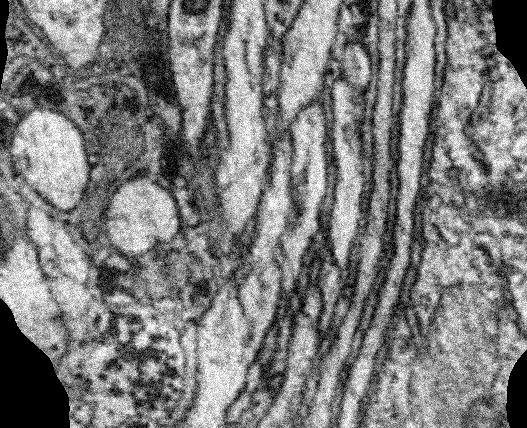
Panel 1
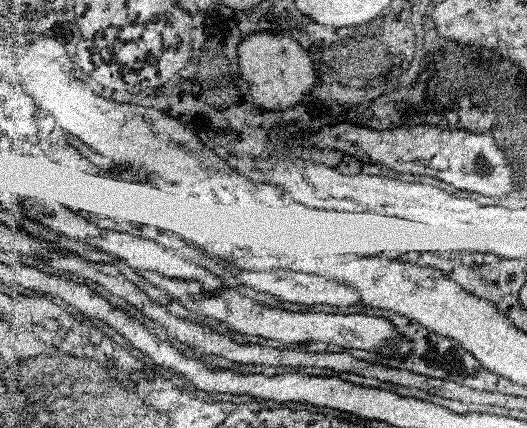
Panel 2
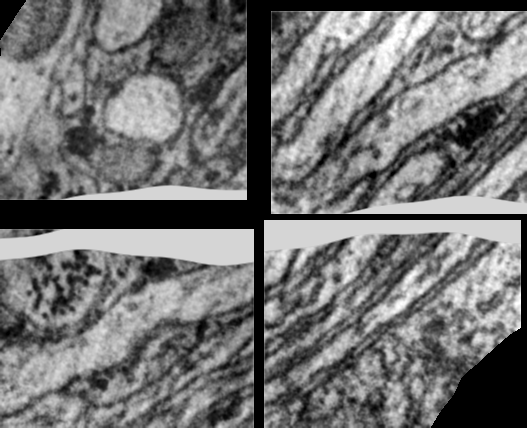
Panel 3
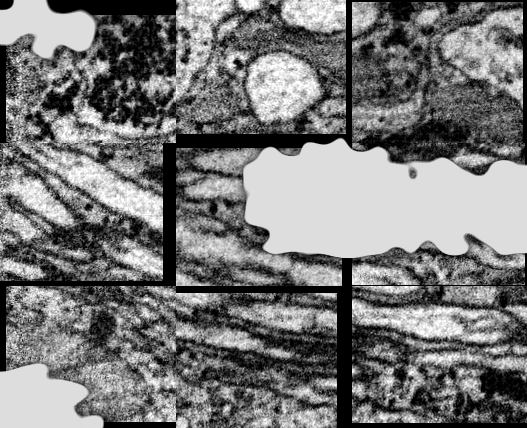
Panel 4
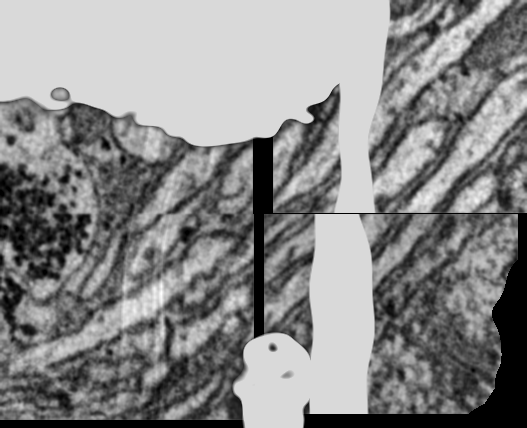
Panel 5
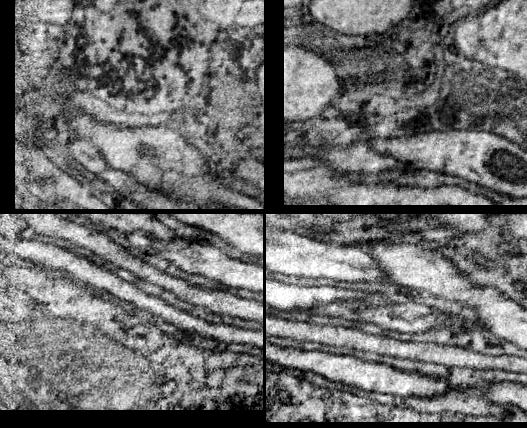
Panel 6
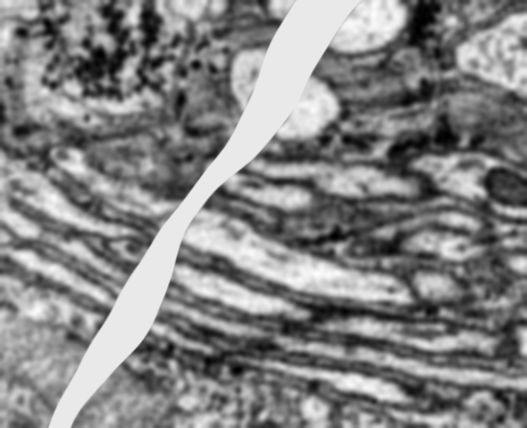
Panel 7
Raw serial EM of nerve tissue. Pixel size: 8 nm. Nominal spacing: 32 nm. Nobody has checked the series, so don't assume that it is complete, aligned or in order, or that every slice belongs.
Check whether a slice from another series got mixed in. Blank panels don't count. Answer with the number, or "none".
none

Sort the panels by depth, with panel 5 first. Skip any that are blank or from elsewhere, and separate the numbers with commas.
5, 4, 7, 6, 1, 2, 3

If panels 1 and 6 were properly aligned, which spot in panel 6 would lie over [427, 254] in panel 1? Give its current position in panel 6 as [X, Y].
[203, 353]

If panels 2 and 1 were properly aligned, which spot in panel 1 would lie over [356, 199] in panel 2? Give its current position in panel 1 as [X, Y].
[251, 123]

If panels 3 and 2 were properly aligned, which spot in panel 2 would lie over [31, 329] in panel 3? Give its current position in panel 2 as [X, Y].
[73, 47]

